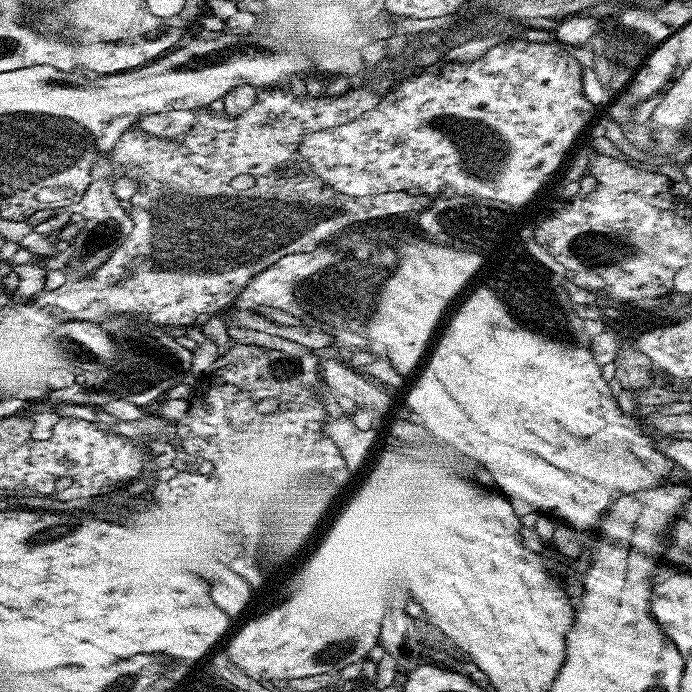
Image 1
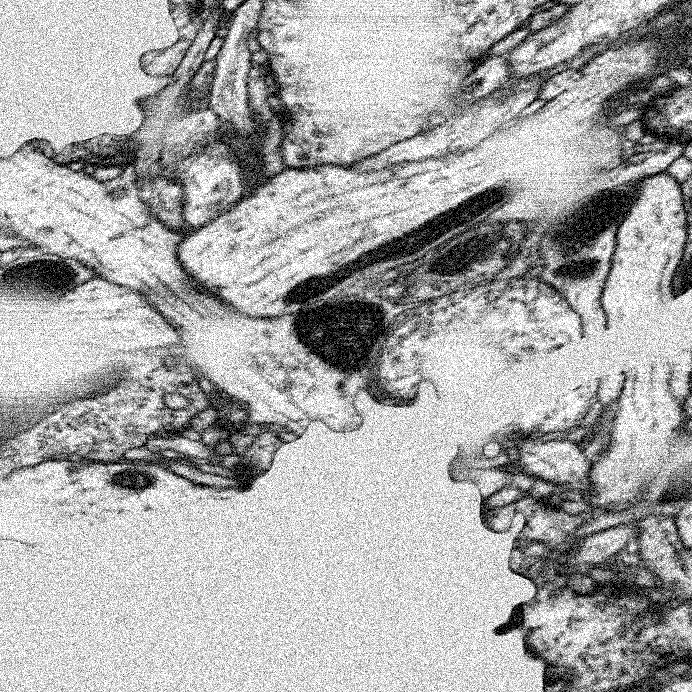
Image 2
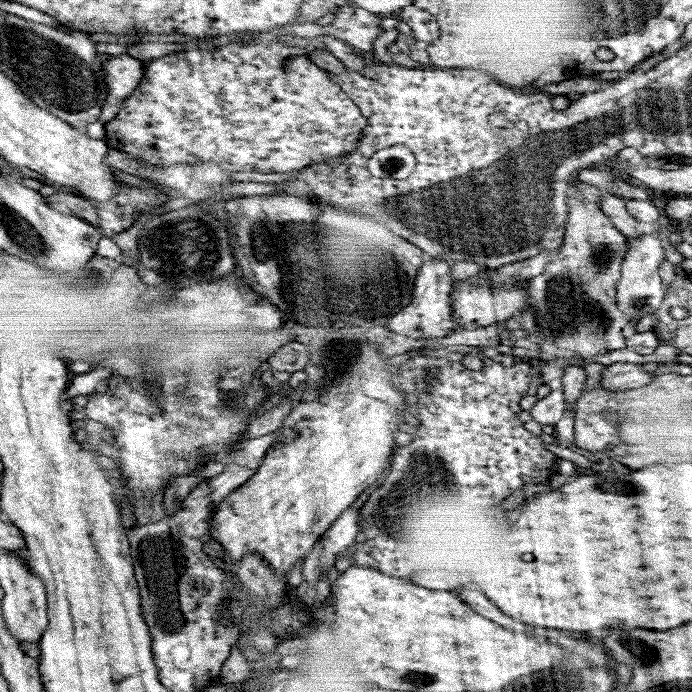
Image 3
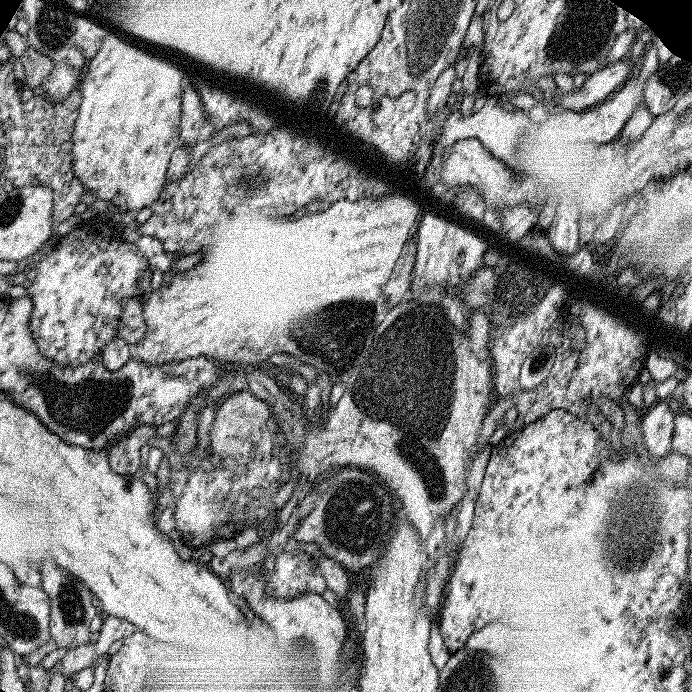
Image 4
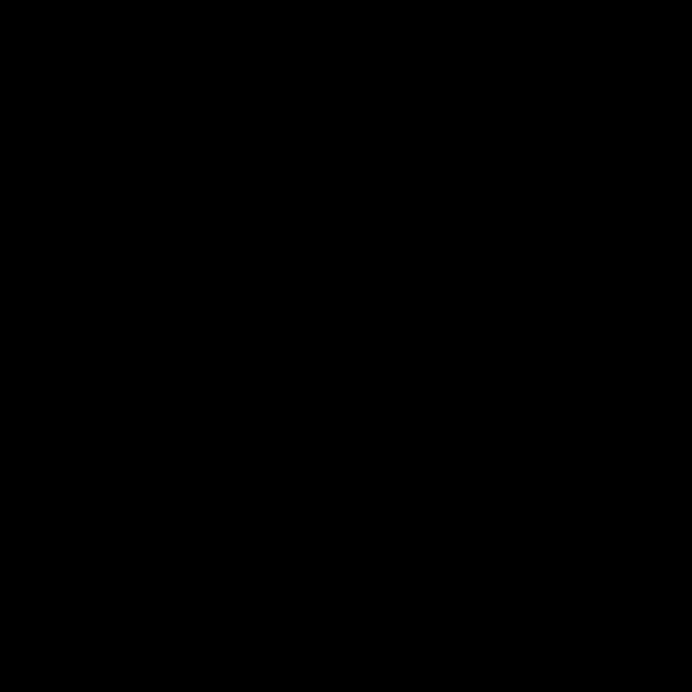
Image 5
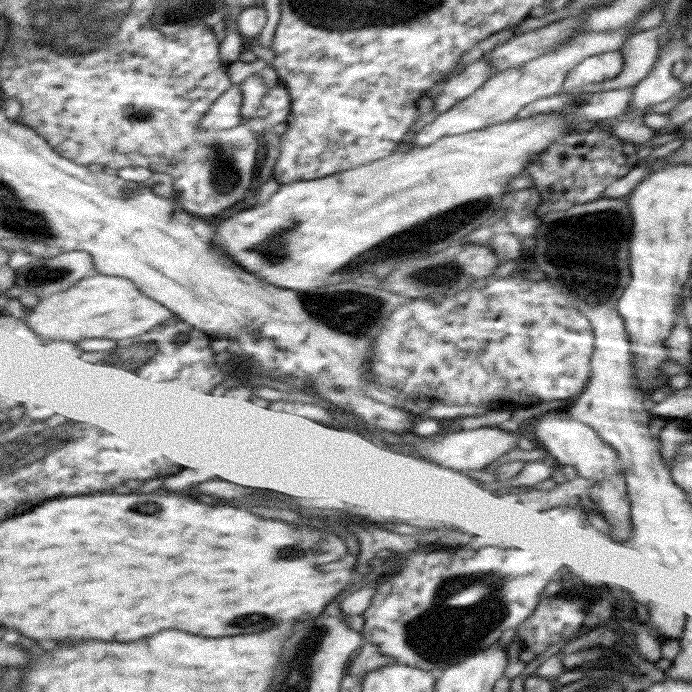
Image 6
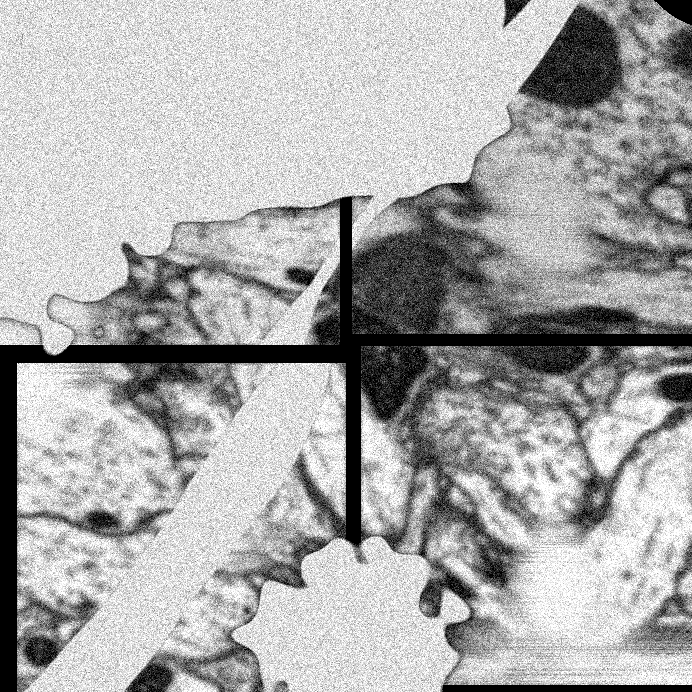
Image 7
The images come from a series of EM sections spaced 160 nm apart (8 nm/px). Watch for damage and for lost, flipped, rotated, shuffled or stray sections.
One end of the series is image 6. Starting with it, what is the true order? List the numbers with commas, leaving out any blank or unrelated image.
6, 2, 7, 4, 3, 1

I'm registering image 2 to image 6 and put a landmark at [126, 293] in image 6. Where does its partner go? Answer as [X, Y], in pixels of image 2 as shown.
[106, 299]

